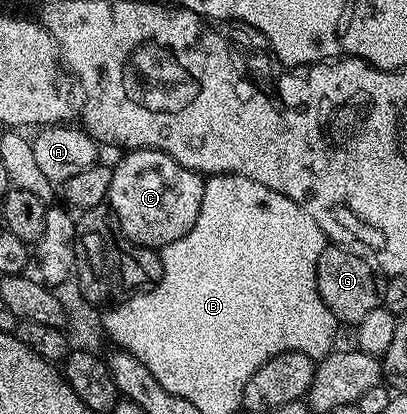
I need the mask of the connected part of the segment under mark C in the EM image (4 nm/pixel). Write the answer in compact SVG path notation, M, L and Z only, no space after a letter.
M133 148L121 156L124 157L117 164L111 165L106 204L120 223L124 237L143 248L157 250L162 250L170 242L178 242L198 218L205 177L182 167L173 156L156 148Z

